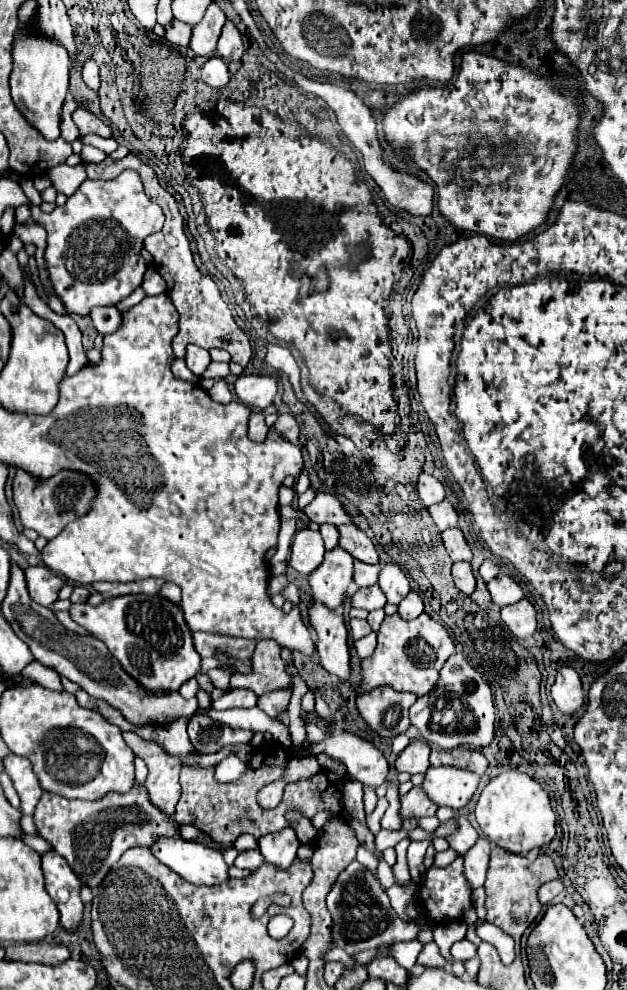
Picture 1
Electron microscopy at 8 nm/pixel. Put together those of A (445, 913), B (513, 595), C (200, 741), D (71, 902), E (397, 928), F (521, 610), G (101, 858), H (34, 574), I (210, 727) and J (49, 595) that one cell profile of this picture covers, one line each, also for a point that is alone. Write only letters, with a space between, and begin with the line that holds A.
A
B
C I
D
E
F
G
H J

